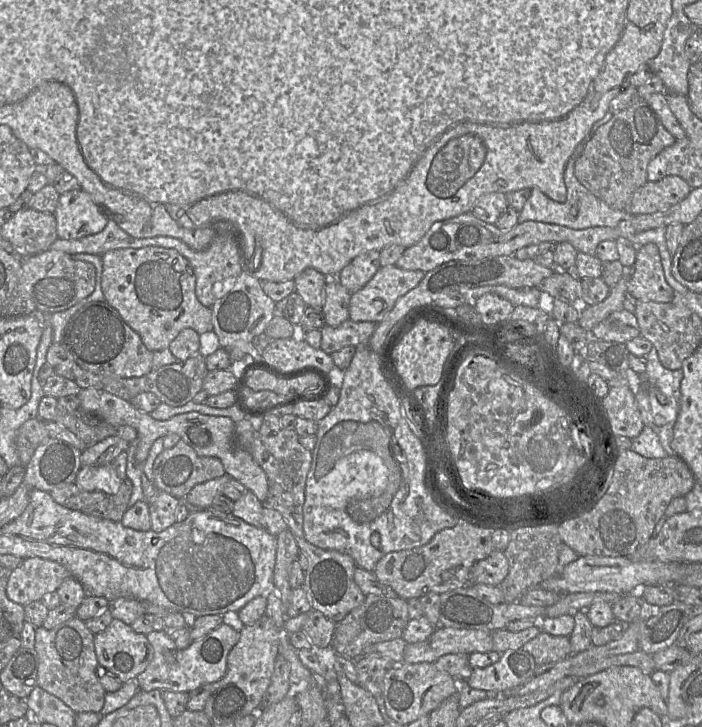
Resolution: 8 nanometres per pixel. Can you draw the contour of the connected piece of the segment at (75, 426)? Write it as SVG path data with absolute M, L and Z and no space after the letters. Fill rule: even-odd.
M77 396L57 399L55 422L75 434L86 446L110 436L118 436L128 443L137 437L136 430L131 426L115 427L84 411Z

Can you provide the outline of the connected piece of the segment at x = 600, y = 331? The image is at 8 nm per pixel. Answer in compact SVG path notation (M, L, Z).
M626 309L611 313L591 330L592 338L624 344L639 335L636 316Z

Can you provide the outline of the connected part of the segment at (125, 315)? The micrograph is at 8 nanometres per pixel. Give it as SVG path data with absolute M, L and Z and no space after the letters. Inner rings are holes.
M158 246L124 248L110 250L101 258L103 263L101 288L105 302L118 311L125 323L140 336L148 350L155 352L168 348L177 335L186 328L195 330L199 335L213 331L212 309L197 299L193 268L176 250Z

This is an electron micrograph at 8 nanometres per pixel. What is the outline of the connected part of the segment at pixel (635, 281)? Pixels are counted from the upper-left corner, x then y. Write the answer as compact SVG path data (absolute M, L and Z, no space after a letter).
M648 243L638 248L627 292L641 301L669 303L674 299L674 290L665 280L656 244Z

